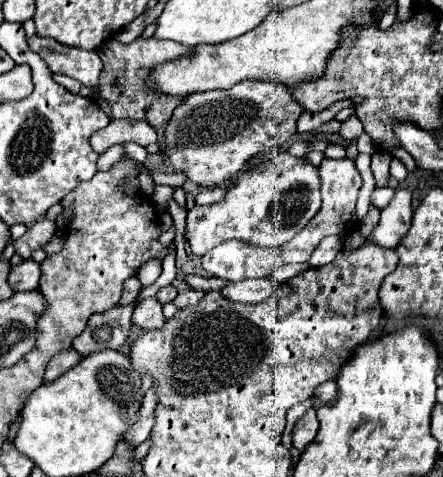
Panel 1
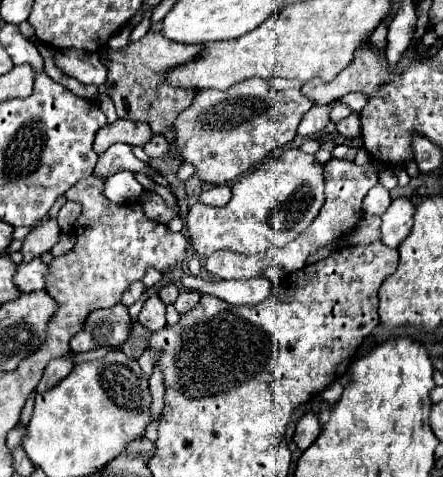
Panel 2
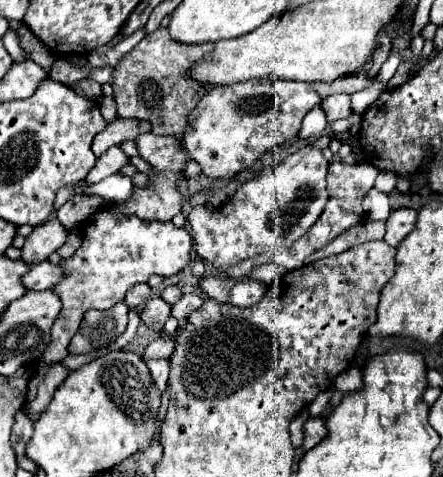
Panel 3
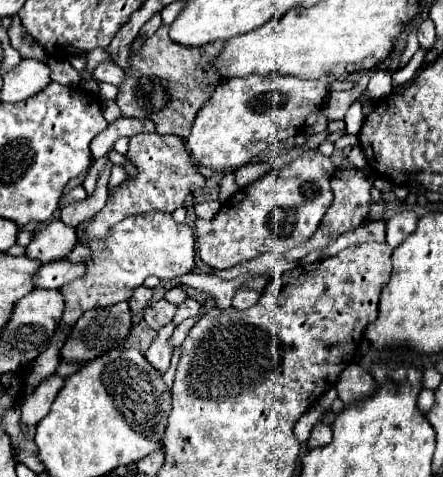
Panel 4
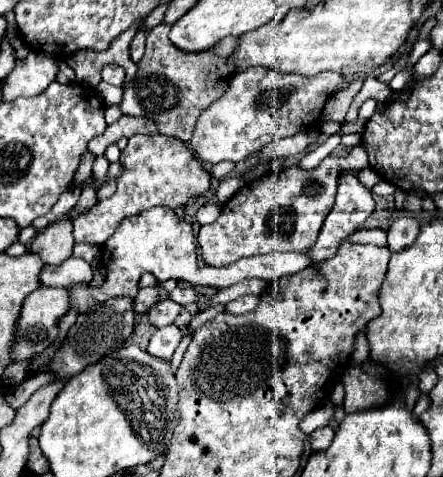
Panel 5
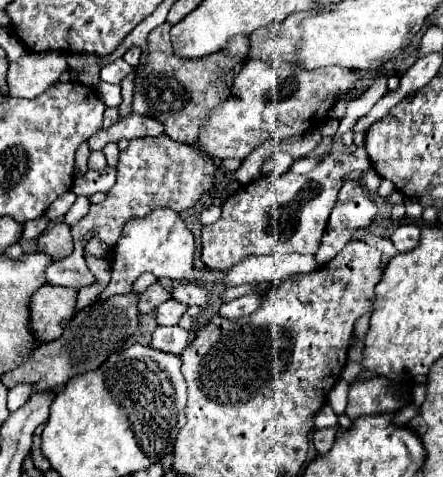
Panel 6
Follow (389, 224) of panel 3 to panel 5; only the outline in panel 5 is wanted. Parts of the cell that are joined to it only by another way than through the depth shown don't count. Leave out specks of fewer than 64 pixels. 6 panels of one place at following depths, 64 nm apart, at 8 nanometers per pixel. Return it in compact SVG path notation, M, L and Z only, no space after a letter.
M400 216L392 222L392 226L388 228L388 248L392 252L406 248L408 244L412 244L412 240L416 240L418 236L418 220L412 216Z

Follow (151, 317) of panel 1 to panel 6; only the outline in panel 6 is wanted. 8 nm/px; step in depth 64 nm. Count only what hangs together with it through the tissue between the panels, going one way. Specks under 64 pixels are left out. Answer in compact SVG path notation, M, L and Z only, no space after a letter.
M166 300L166 302L162 302L156 310L154 310L154 318L156 318L156 324L158 326L174 326L174 324L178 324L178 320L180 320L180 316L186 312L186 308L188 306L184 306L184 304L180 304L178 300Z

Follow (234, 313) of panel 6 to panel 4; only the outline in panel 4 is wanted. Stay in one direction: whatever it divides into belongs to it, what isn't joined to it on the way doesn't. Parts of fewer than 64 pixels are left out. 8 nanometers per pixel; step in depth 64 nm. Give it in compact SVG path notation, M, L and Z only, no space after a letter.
M238 288L232 298L232 306L236 310L246 310L246 308L252 308L258 300L260 300L260 292L250 290L250 288Z

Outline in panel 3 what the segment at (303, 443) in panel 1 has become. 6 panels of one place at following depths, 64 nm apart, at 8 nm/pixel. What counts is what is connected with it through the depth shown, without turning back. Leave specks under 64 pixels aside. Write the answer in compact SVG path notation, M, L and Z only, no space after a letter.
M308 418L304 424L304 450L314 448L326 436L322 418Z

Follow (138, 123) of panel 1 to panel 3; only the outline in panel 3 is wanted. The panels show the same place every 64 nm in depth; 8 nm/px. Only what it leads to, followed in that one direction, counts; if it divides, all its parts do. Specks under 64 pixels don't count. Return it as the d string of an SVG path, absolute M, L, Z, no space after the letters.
M116 118L114 122L110 122L106 126L106 130L102 130L96 140L92 142L92 150L96 156L104 154L112 144L122 144L126 140L136 140L140 134L146 134L152 129L148 121L142 120L124 120L124 118Z

